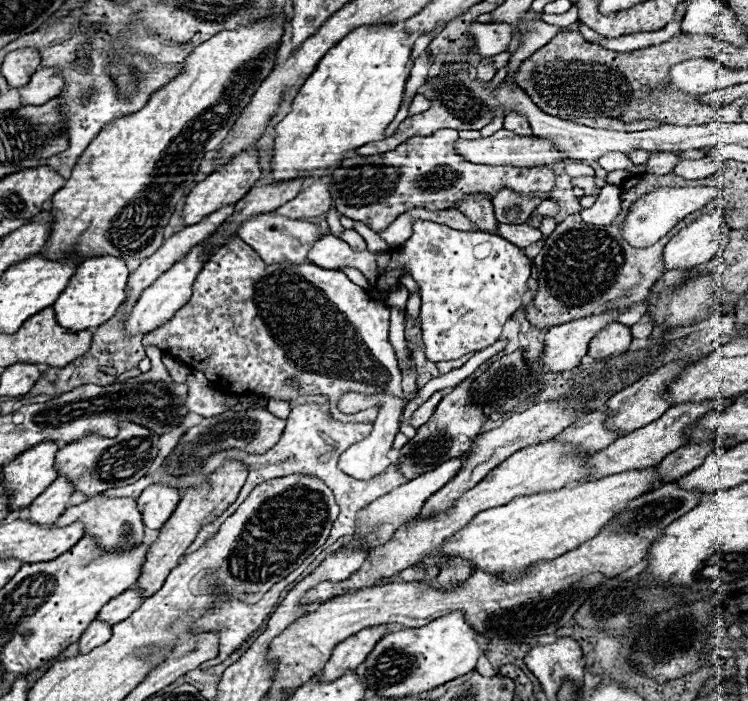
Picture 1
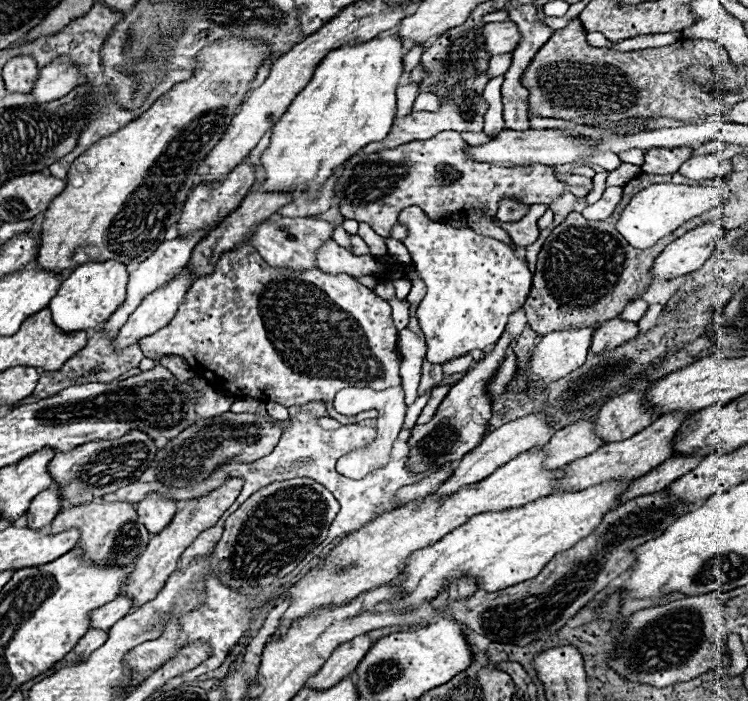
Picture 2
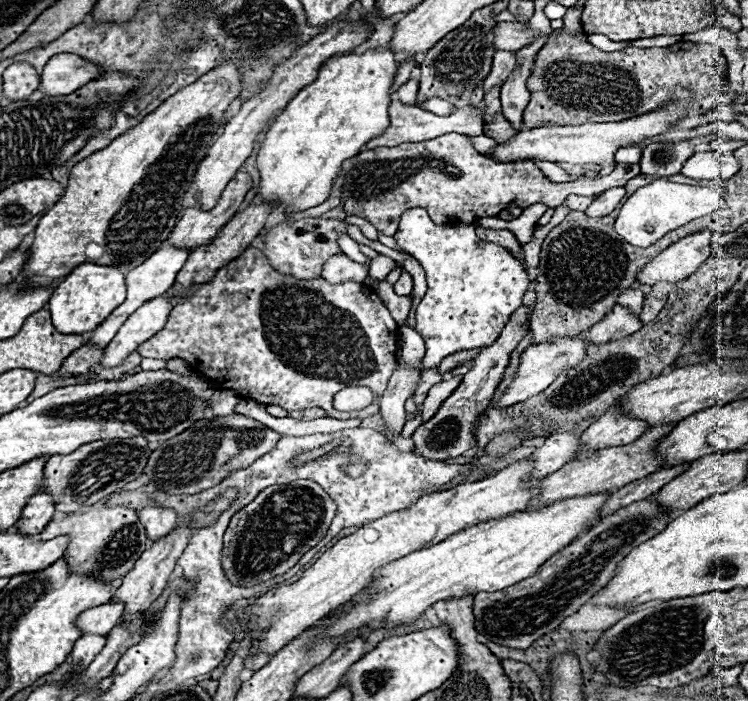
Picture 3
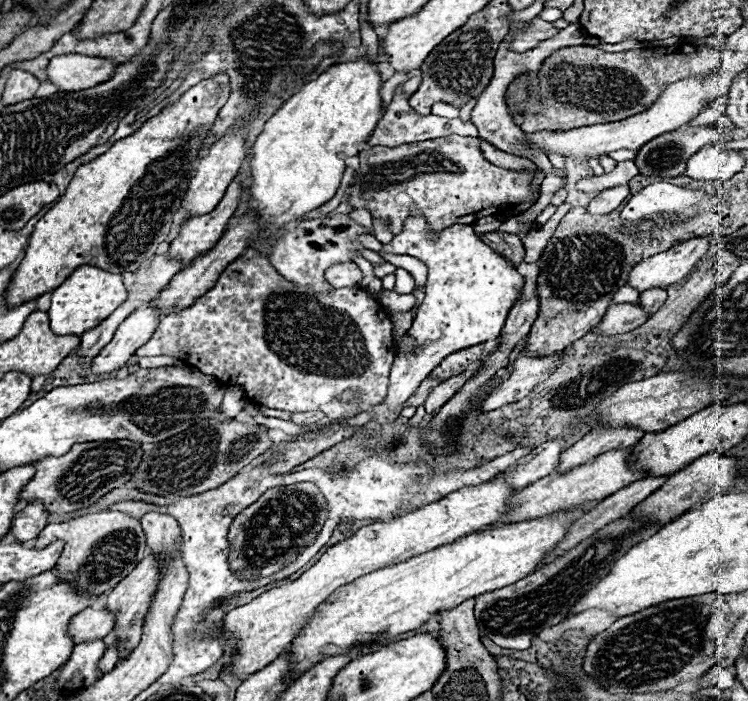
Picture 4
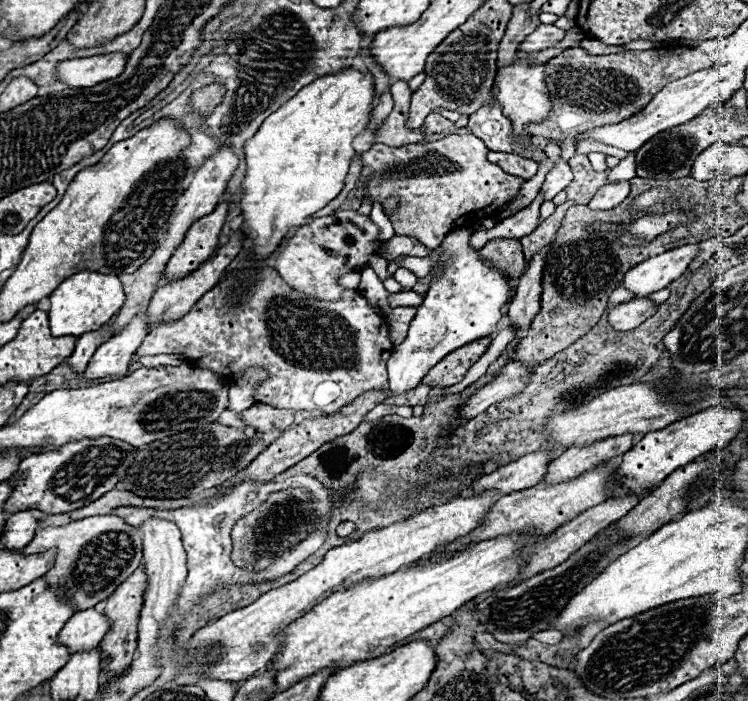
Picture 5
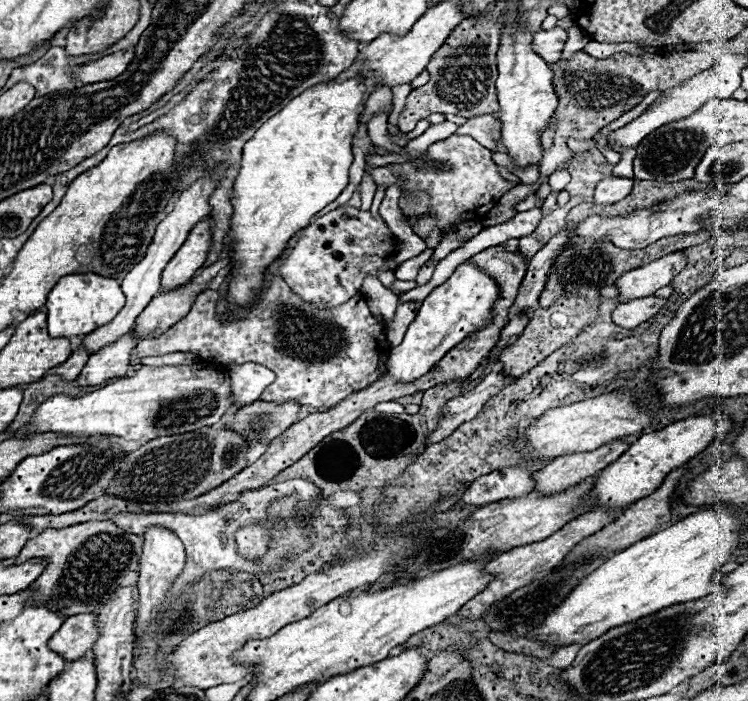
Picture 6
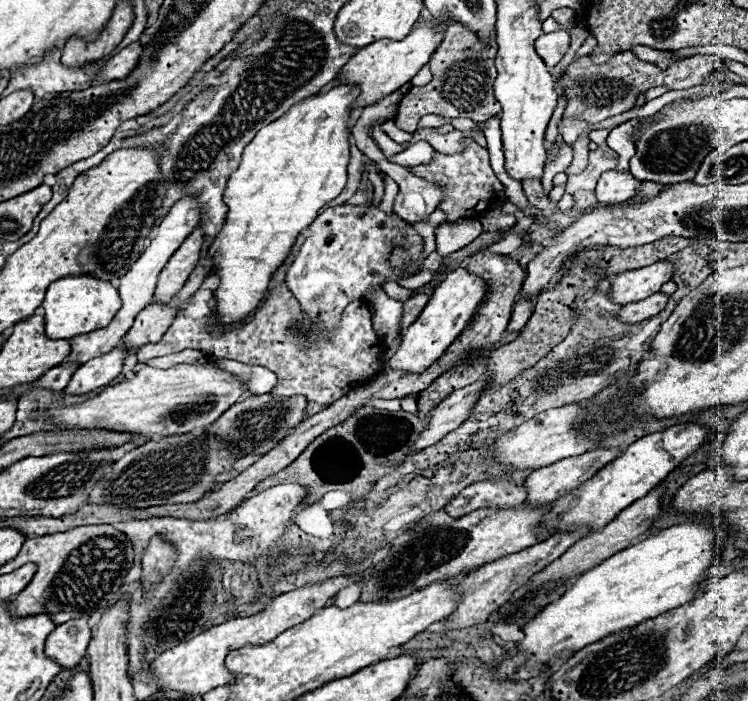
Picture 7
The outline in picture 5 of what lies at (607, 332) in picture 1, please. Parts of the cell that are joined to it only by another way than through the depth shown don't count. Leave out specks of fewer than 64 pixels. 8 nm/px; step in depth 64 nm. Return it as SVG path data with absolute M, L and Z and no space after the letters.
M634 298L630 302L612 306L608 312L608 324L614 330L628 332L628 330L640 326L644 320L648 320L648 316L656 314L656 310L658 310L658 304L654 304L646 298Z

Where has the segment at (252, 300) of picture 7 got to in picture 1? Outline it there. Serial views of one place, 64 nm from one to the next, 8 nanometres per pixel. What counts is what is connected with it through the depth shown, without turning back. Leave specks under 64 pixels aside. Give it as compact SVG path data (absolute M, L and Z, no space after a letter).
M392 22L358 26L324 54L324 58L318 62L318 66L294 98L290 114L286 114L280 124L276 124L272 180L278 182L296 176L324 176L326 168L340 166L340 162L344 160L344 152L384 138L384 130L394 120L404 96L408 76L408 70L404 68L412 54L412 46L404 44L408 36L408 30L398 28Z

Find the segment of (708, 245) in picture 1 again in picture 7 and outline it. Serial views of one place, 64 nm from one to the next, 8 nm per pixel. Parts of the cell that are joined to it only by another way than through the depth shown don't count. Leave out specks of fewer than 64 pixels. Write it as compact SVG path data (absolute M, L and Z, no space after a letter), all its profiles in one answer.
M660 260L656 264L638 270L626 270L614 278L612 292L608 296L616 304L644 300L656 294L666 282L670 282L672 274L674 274L674 264L670 260Z

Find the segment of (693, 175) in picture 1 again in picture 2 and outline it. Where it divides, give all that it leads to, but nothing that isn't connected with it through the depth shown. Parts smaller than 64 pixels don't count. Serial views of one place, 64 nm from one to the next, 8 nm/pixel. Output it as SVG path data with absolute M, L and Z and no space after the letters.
M706 154L706 156L692 156L686 160L678 174L690 178L690 180L704 180L704 178L716 178L716 176L726 176L732 170L730 160L718 160L716 154Z

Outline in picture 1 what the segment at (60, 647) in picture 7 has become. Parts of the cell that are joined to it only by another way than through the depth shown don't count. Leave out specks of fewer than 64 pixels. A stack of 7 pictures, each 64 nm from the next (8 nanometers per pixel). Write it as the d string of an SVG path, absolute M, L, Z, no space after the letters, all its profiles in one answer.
M134 586L134 588L126 590L126 592L122 592L120 596L116 596L112 602L108 602L100 610L98 618L104 620L104 622L108 622L108 624L116 624L116 622L126 620L128 616L132 616L132 612L136 612L136 608L140 608L140 604L144 600L146 598L142 596L142 590L138 586Z

